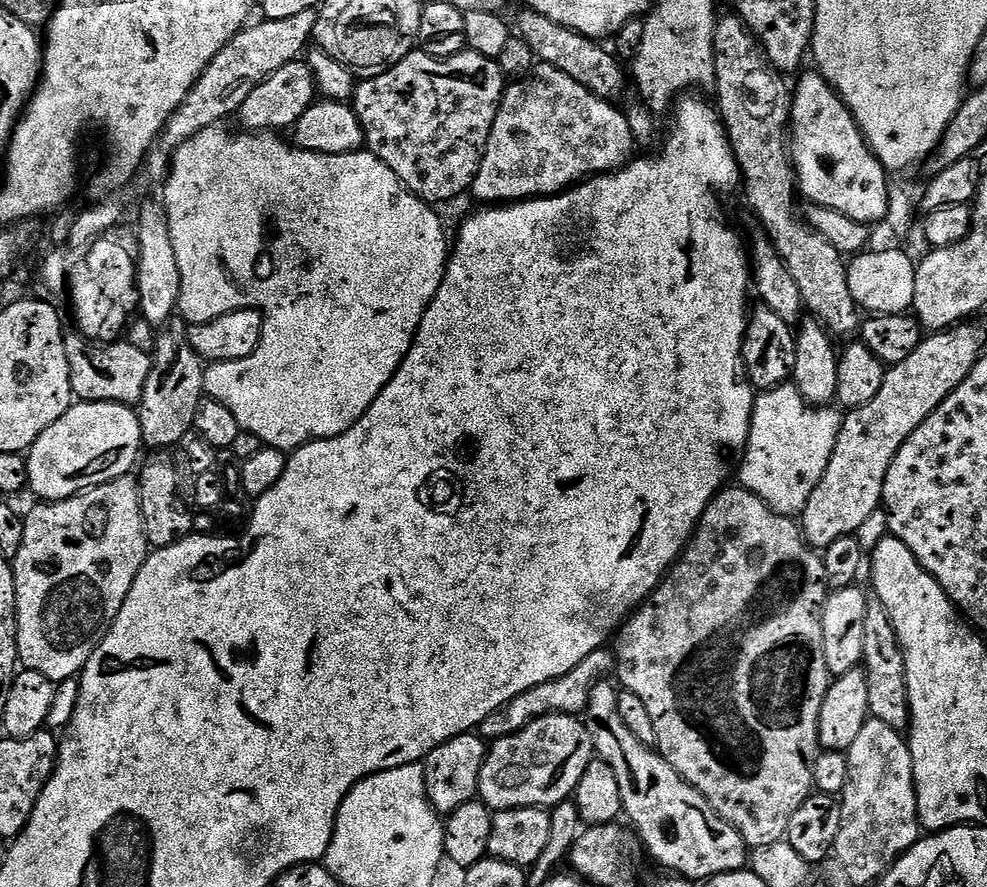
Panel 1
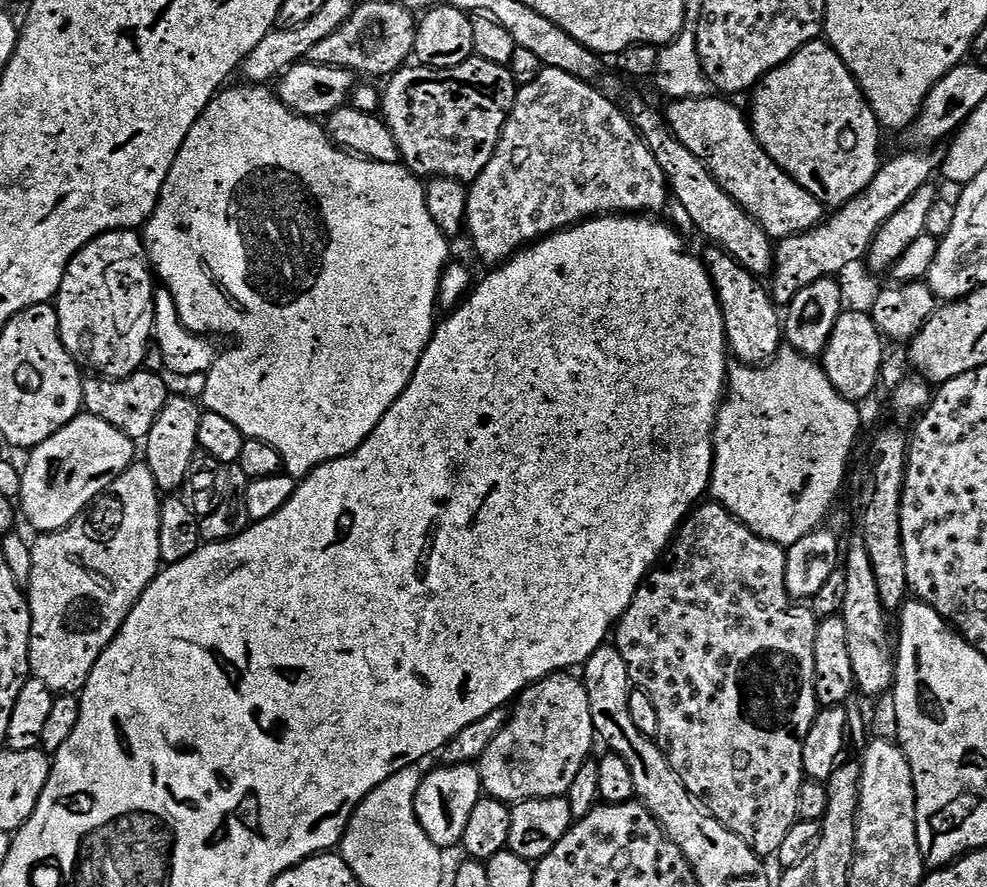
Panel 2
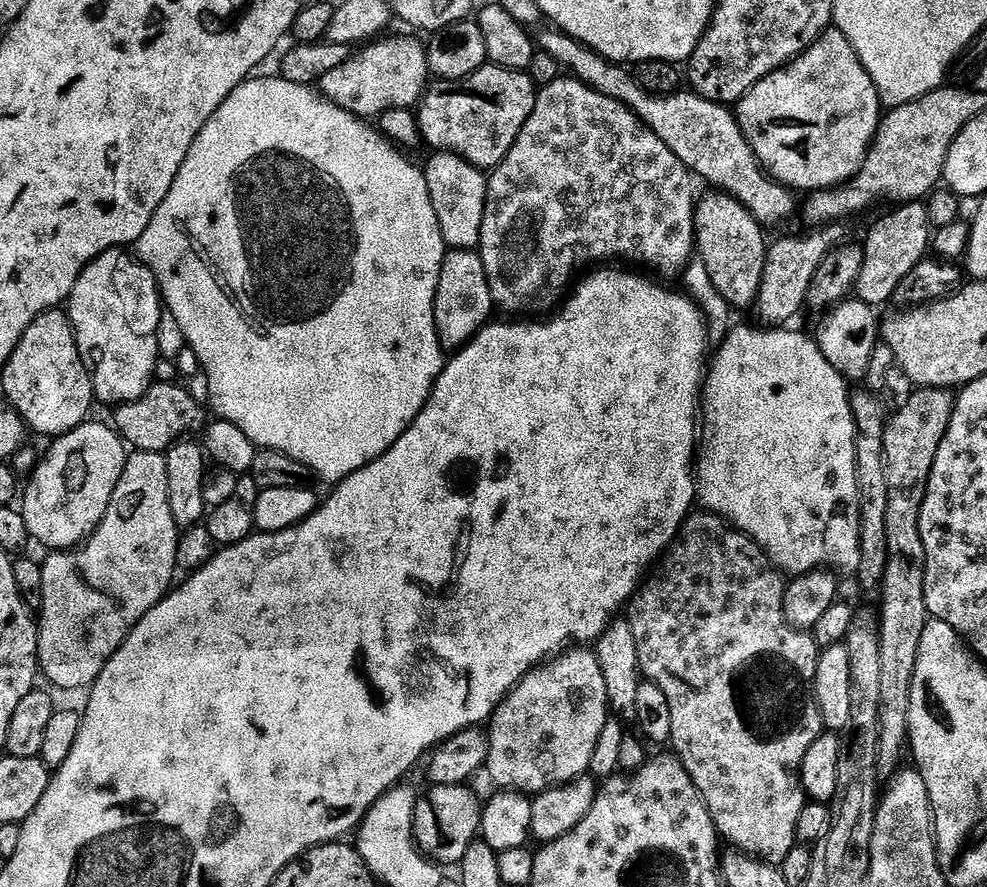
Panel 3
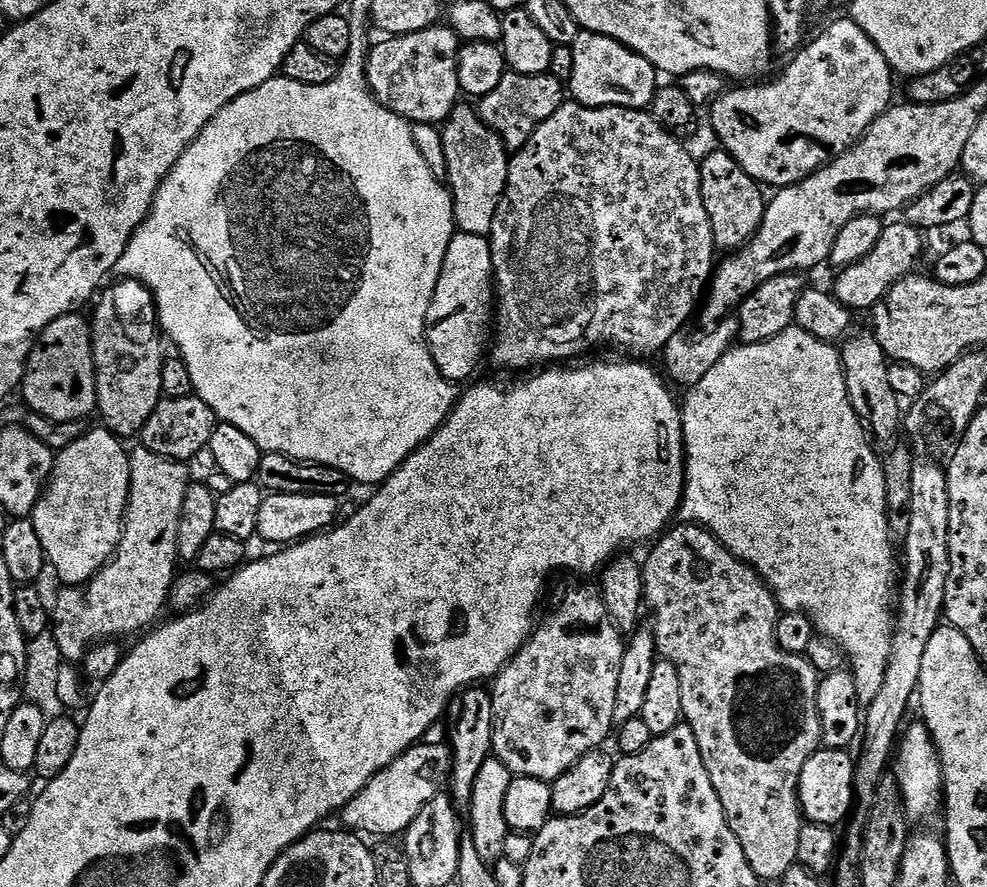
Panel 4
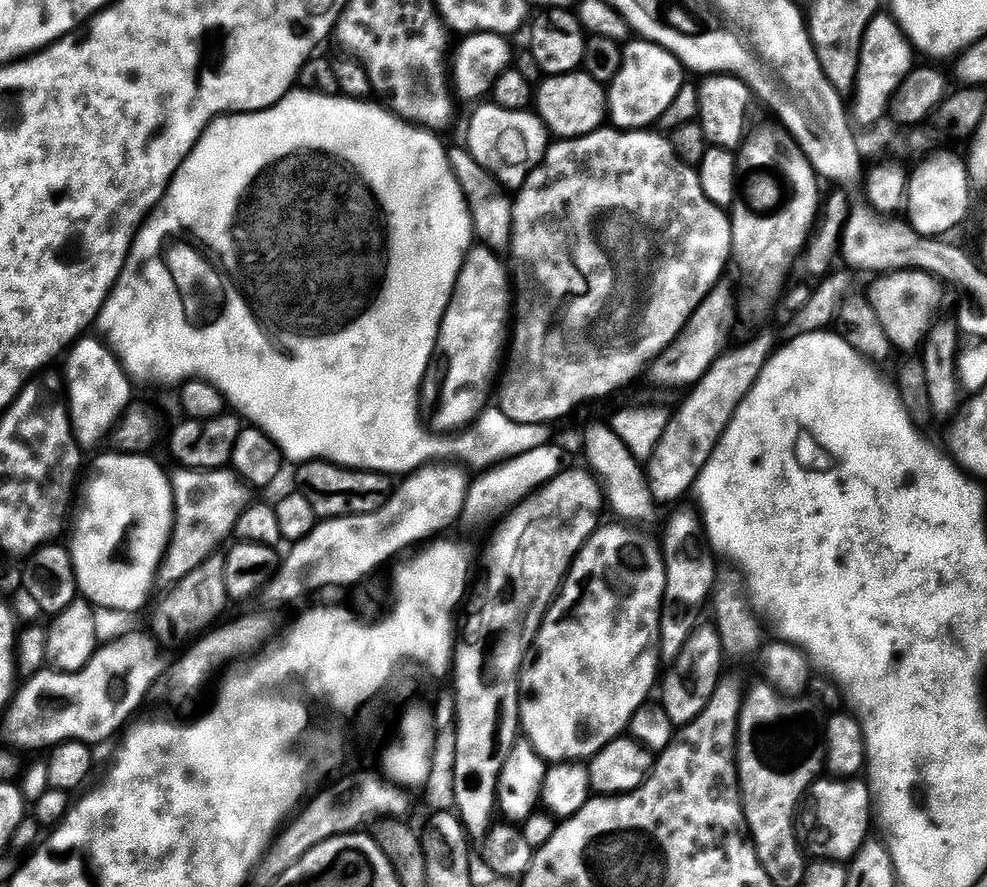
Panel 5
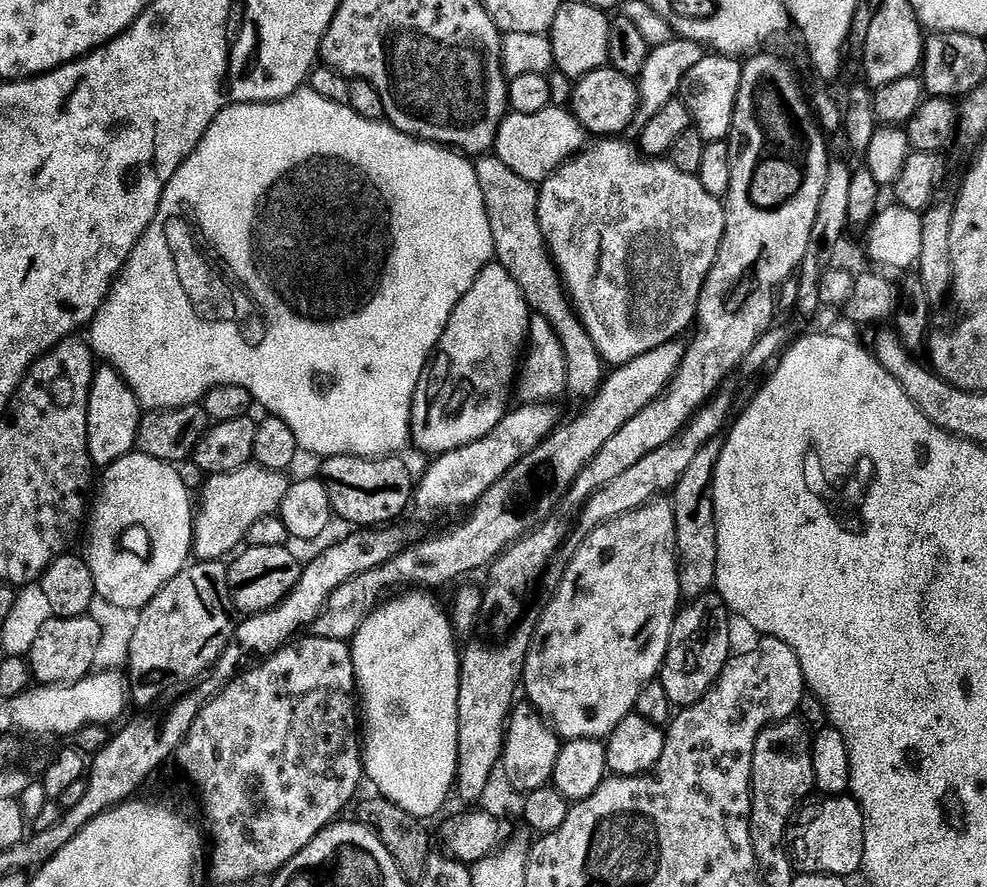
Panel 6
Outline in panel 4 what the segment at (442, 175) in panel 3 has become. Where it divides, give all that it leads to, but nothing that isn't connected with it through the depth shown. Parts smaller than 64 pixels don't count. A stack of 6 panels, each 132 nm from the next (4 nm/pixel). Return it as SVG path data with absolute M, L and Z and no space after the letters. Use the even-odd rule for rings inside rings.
M464 102L457 103L444 121L442 133L446 184L452 193L456 227L460 232L488 236L508 181L509 149L504 147L496 129L485 126L479 111L475 107L467 108Z

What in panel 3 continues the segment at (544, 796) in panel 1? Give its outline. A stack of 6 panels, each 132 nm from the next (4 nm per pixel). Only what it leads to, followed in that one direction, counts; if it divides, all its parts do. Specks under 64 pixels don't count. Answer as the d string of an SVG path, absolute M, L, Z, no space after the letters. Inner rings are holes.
M578 646L573 652L565 651L563 654L556 654L547 662L541 662L523 676L519 682L512 687L511 692L504 697L504 701L493 711L490 717L490 725L486 735L488 737L488 762L486 765L486 773L490 779L496 783L495 787L500 790L511 790L513 792L522 792L525 794L539 794L547 788L555 788L557 784L567 784L568 781L576 779L578 776L585 775L592 768L591 758L594 755L595 746L598 745L599 735L602 734L603 727L610 723L608 716L608 688L610 682L602 674L602 670L598 666L598 658L595 651L586 649L587 647Z

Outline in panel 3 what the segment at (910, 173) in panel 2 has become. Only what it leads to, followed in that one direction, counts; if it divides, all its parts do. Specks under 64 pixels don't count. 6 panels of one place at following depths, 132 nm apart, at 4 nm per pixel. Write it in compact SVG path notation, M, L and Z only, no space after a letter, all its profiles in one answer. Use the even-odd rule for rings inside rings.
M824 226L813 236L788 236L774 243L768 249L765 272L762 274L760 289L757 290L754 311L760 315L759 323L764 326L784 326L805 307L808 287L818 270L820 260L841 239L836 226Z

